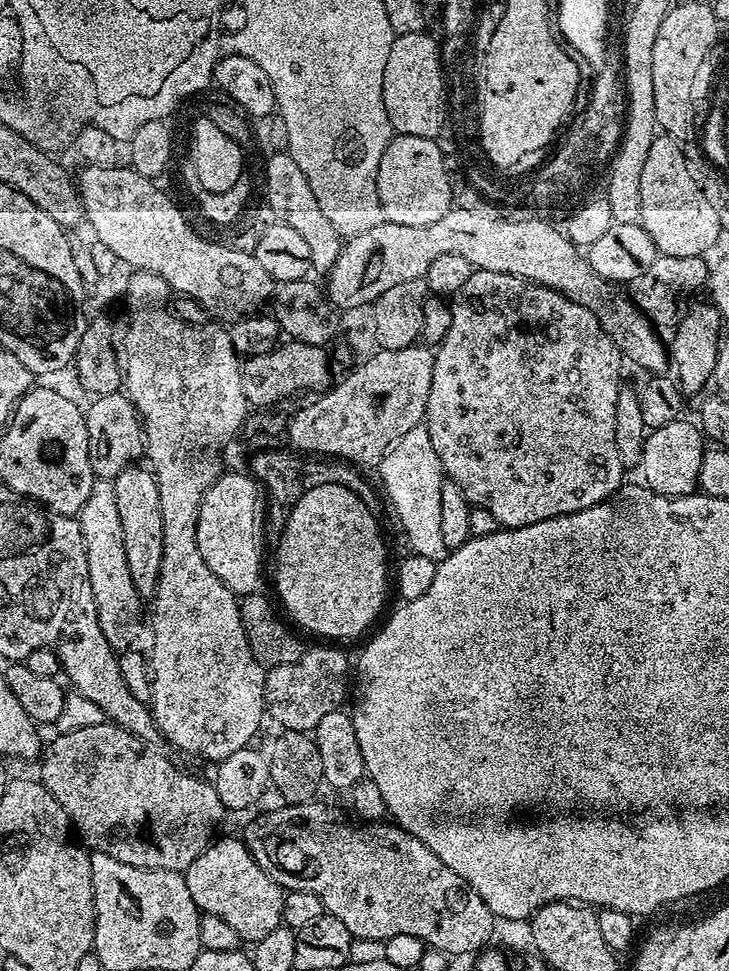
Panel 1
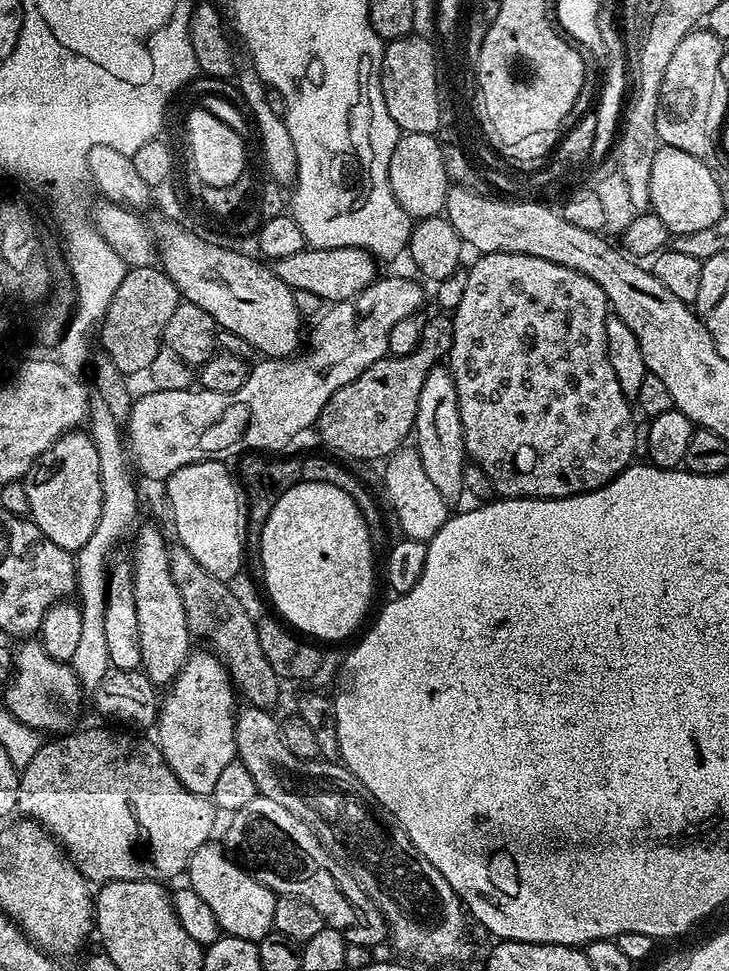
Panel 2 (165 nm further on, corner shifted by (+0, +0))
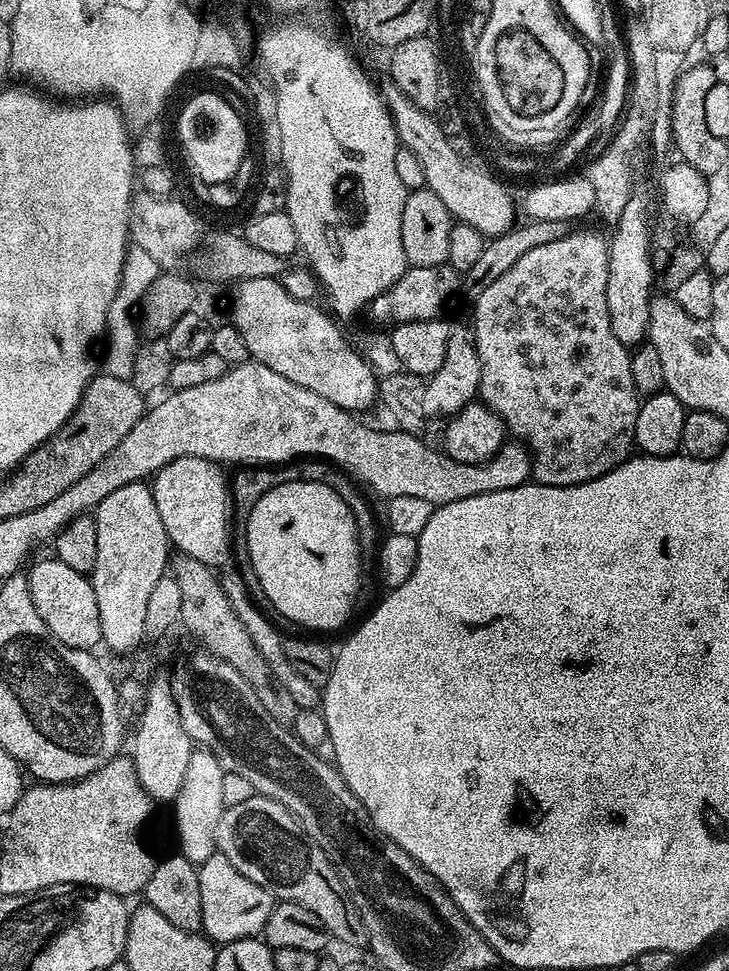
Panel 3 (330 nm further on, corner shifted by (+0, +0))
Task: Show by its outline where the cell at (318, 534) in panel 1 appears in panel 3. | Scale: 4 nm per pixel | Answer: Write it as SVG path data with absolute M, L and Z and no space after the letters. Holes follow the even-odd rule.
M291 480L282 486L274 486L267 494L262 494L262 498L254 505L254 510L250 510L250 518L243 521L242 535L246 538L246 546L250 550L250 562L254 562L254 574L258 574L258 582L262 590L266 590L266 598L274 602L274 607L281 614L286 614L290 622L294 622L301 629L313 628L313 633L324 634L320 632L332 632L335 628L340 628L348 620L348 615L352 612L352 607L356 604L356 591L360 588L360 551L362 545L359 536L356 535L356 523L342 498L330 490L322 482L306 482L305 480Z

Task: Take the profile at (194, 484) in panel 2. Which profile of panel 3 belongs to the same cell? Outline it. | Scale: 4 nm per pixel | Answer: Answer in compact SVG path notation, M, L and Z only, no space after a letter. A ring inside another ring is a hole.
M187 456L167 464L150 484L171 547L209 566L217 566L230 556L230 484L226 476L224 480L223 470L215 460Z

